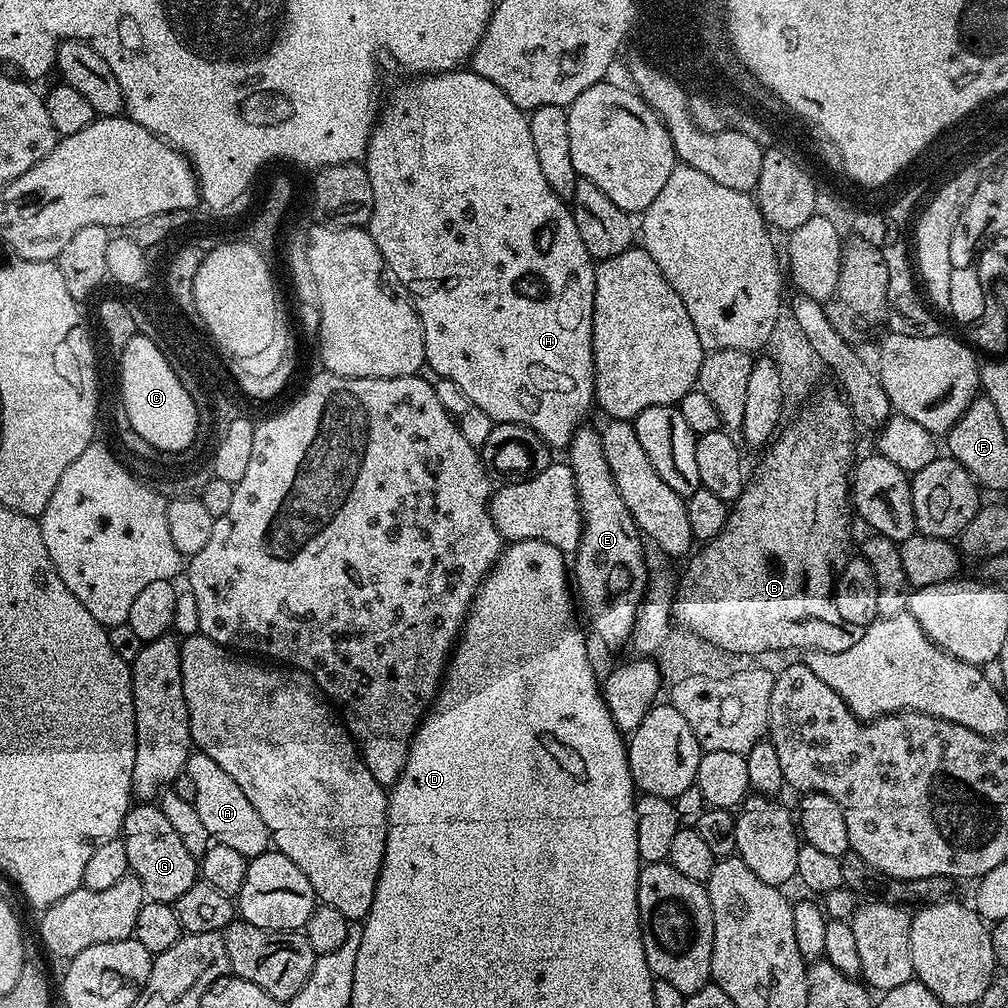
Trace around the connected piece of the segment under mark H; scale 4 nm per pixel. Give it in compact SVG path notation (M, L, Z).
M471 70L424 74L419 80L420 84L402 85L393 94L392 101L379 109L372 139L368 141L368 151L362 161L374 194L374 210L366 225L368 233L382 254L385 269L404 283L410 303L420 315L425 365L429 369L432 367L442 379L449 380L482 415L489 416L489 421L533 428L549 448L567 449L572 436L588 420L588 411L594 408L596 398L592 353L596 264L578 234L571 207L565 197L557 196L542 174L525 109L514 106L514 102L510 102L494 82L486 82L486 78Z

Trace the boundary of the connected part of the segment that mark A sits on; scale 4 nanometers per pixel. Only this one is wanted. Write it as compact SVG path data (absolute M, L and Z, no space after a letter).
M196 750L189 756L184 771L190 774L194 781L194 802L193 806L198 810L198 818L206 825L206 834L215 843L222 846L231 846L233 850L238 850L238 854L249 858L269 851L270 837L266 830L266 822L262 822L262 814L250 806L250 798L242 794L238 787L238 782L214 758L210 758L206 753Z

